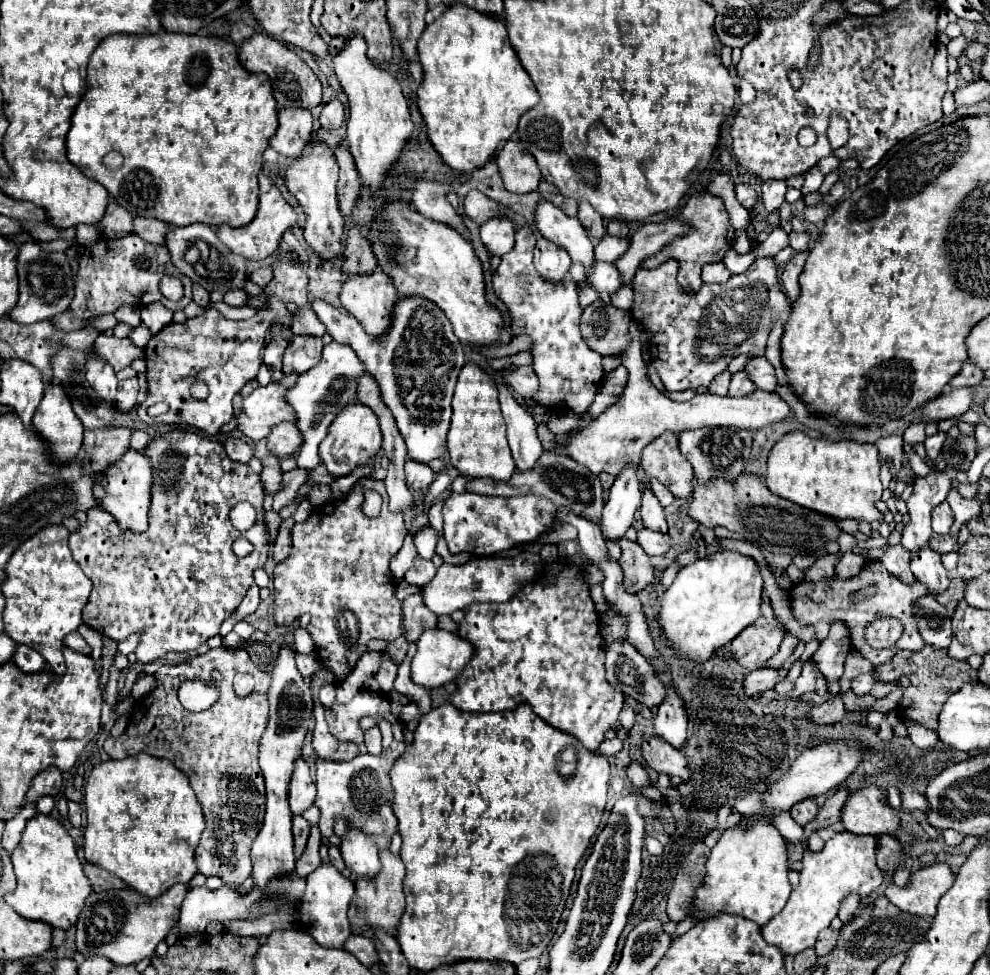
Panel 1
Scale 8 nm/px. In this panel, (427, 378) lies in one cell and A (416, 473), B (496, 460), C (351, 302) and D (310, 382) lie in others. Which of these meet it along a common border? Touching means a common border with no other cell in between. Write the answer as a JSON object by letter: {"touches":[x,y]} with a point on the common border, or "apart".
{"A":{"touches":[418,460]},"B":{"touches":[451,407]},"C":{"touches":[365,329]},"D":{"touches":[353,350]}}

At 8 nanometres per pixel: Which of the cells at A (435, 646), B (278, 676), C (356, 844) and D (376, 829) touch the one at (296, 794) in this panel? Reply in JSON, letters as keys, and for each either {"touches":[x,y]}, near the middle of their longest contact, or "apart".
{"A":"apart","B":{"touches":[289,785]},"C":"apart","D":{"touches":[316,791]}}

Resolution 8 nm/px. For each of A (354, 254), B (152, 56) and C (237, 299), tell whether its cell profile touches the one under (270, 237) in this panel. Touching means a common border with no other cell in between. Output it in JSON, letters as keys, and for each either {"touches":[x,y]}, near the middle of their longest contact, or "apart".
{"A":"apart","B":{"touches":[247,223]},"C":"apart"}

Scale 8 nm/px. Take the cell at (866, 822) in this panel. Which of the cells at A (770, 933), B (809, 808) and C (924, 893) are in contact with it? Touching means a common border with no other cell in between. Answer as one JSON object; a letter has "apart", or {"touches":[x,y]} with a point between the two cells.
{"A":{"touches":[859,833]},"B":"apart","C":"apart"}

